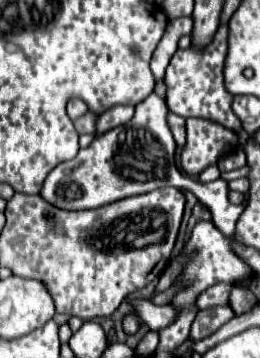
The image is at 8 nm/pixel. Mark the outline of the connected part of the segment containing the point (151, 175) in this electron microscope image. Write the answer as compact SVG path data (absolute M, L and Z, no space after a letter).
M153 92L135 106L135 116L127 124L117 126L101 136L95 136L95 140L87 148L79 150L73 160L59 164L47 176L41 196L63 210L91 210L103 204L117 202L121 198L147 194L165 186L175 186L179 190L185 188L209 208L209 212L213 214L215 228L225 238L233 238L235 224L243 212L243 206L233 206L227 200L229 188L225 180L219 178L215 182L203 184L179 172L175 160L171 158L171 154L175 154L177 150L177 144L167 126L167 112L169 108L165 106L165 100L157 98L157 94Z

